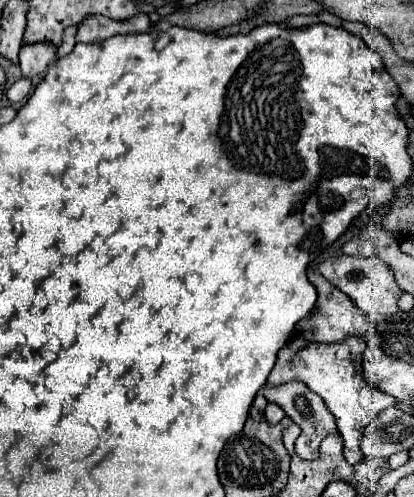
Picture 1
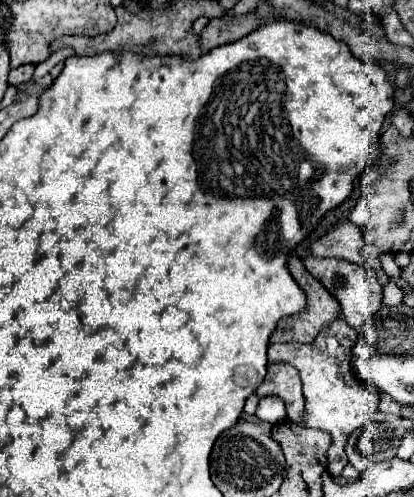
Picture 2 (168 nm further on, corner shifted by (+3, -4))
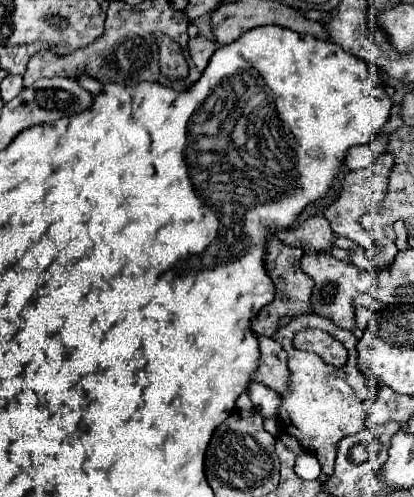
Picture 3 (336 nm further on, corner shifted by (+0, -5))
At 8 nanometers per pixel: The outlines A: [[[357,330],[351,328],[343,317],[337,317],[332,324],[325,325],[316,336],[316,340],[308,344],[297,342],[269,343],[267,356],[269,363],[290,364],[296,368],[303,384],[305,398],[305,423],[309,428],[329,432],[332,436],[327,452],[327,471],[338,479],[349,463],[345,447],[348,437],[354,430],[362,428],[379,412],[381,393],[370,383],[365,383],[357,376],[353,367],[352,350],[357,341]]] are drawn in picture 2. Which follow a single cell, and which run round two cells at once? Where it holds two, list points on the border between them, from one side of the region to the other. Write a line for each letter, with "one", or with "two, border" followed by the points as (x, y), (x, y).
A: one

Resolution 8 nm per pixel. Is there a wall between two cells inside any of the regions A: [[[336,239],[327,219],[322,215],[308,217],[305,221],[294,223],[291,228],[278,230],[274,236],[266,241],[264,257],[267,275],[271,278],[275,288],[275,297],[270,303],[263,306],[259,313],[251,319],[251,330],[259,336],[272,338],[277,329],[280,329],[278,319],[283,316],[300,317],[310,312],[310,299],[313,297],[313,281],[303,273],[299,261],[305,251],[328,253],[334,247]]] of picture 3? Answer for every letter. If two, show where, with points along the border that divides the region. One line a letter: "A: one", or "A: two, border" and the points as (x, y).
A: two, border (273, 236), (276, 236), (286, 244), (299, 246), (305, 250)

